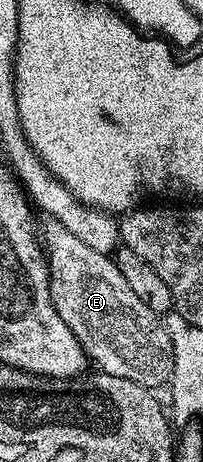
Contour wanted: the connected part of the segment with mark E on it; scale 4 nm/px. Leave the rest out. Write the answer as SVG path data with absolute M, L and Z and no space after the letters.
M49 216L43 217L40 222L40 241L46 256L46 264L50 267L50 298L54 302L56 312L68 328L76 336L76 340L86 350L91 363L94 362L103 374L120 376L124 380L132 380L141 386L151 388L165 387L173 372L173 344L165 321L132 292L132 288L120 276L120 268L114 263L113 257L108 254L95 252L82 243L64 224L60 224Z

